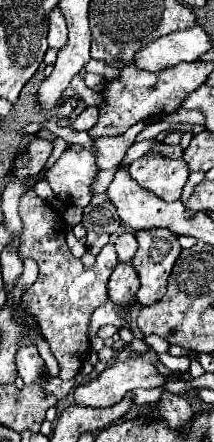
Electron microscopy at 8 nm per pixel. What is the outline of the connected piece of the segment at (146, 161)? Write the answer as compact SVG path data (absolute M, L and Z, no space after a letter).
M152 151L133 161L129 173L142 189L166 201L180 199L190 175L183 159L170 159Z

